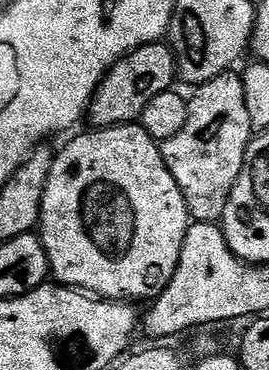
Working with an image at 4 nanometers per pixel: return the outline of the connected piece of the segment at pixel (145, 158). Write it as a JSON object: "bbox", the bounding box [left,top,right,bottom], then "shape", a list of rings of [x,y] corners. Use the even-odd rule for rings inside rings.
{"bbox":[38,122,190,302],"shape":[[[139,122],[119,124],[113,128],[97,128],[87,131],[81,136],[74,137],[61,152],[55,153],[50,178],[46,182],[46,194],[42,198],[38,235],[48,255],[48,270],[51,279],[57,284],[63,284],[66,288],[79,288],[97,298],[106,300],[137,302],[136,300],[145,299],[144,301],[147,301],[149,298],[155,298],[170,282],[178,266],[178,258],[182,254],[182,242],[186,238],[186,230],[190,223],[186,198],[178,182],[174,182],[174,174],[170,174],[166,166],[164,155],[160,152],[160,144],[144,129],[143,124]]]}

